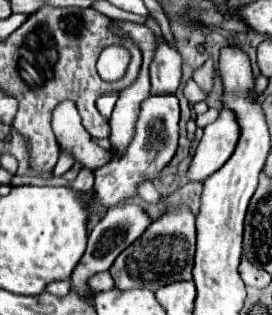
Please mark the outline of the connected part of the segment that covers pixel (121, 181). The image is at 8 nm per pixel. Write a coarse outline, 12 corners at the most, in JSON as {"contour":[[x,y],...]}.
{"contour":[[150,95],[124,153],[94,169],[94,205],[136,197],[178,149],[176,95]]}

